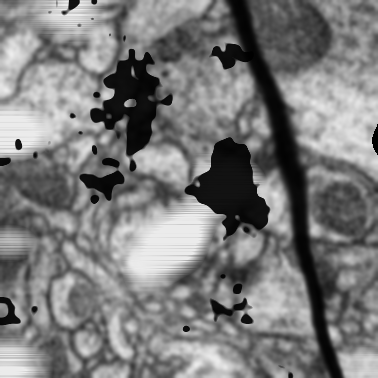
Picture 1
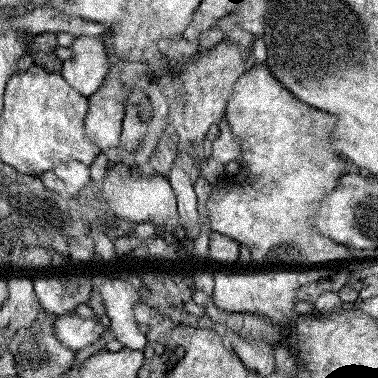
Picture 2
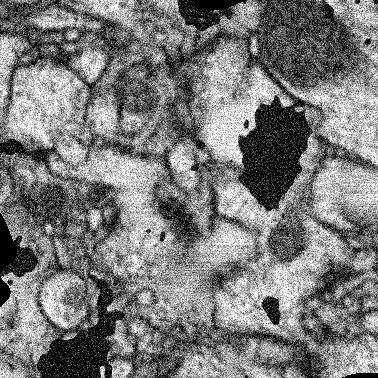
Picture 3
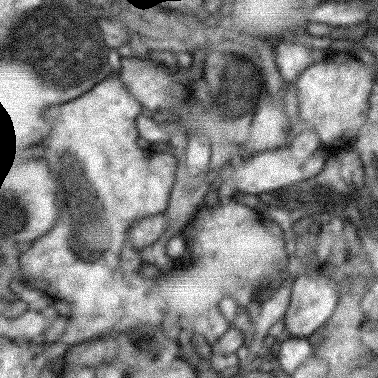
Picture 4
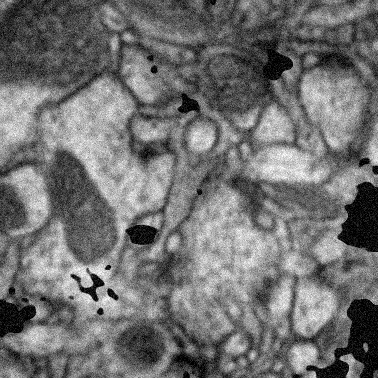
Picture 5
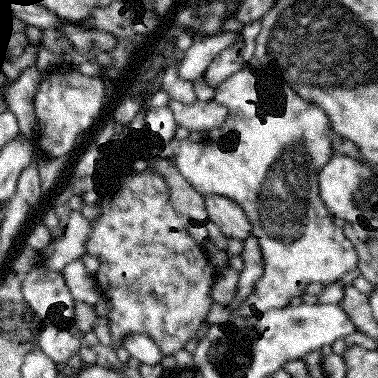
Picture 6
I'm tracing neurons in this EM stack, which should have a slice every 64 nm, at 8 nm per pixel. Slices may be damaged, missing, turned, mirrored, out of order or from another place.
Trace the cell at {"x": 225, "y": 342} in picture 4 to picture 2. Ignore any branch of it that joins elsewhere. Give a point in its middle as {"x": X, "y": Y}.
{"x": 143, "y": 313}

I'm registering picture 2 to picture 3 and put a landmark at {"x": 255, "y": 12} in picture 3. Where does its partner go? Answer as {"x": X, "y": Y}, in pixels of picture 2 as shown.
{"x": 263, "y": 14}

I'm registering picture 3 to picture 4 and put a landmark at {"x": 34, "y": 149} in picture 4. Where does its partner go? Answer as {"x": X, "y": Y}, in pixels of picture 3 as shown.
{"x": 334, "y": 148}

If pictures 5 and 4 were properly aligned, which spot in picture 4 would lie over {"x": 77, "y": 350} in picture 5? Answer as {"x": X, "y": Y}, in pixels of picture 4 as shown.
{"x": 77, "y": 341}

